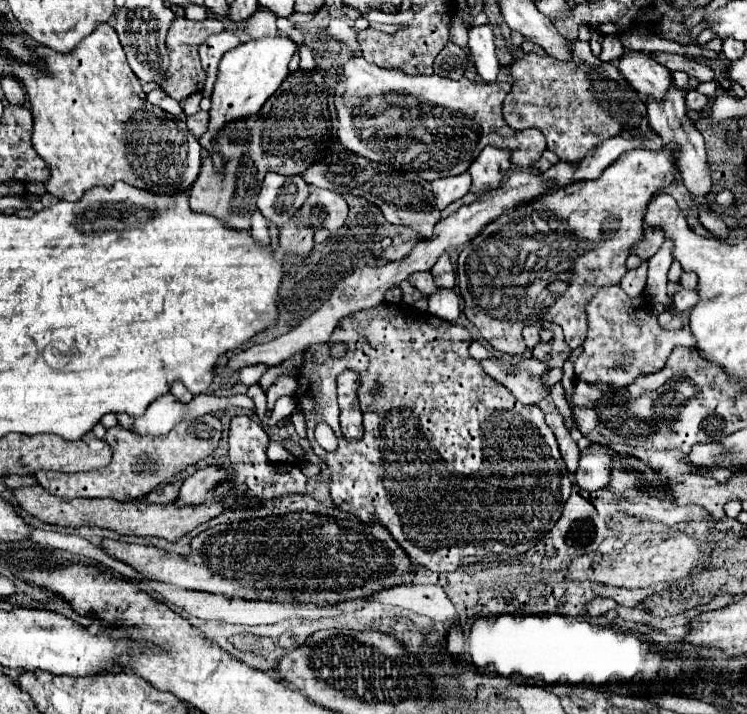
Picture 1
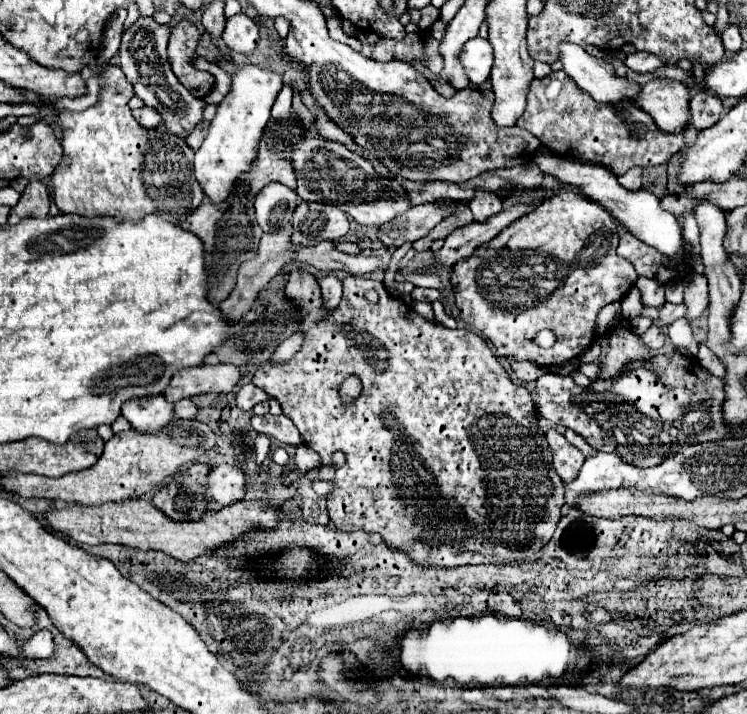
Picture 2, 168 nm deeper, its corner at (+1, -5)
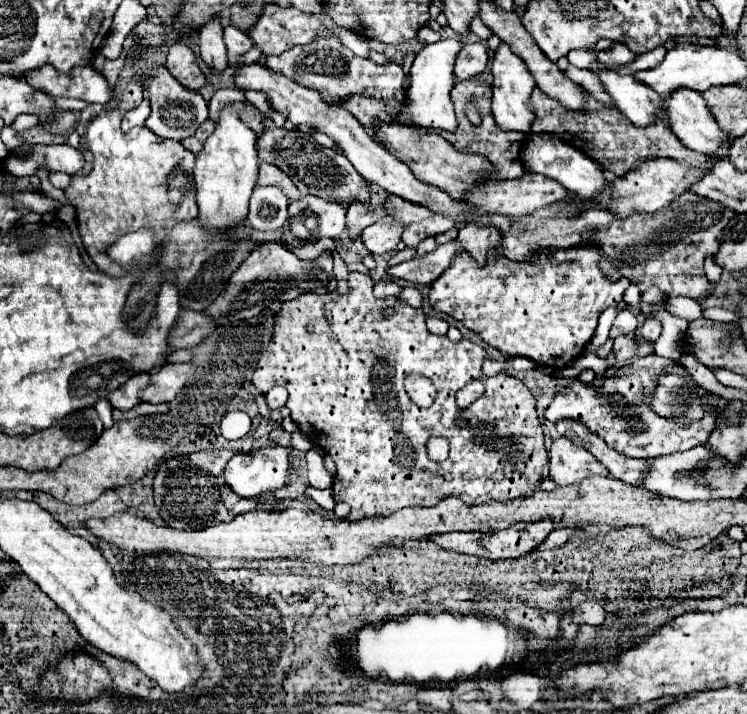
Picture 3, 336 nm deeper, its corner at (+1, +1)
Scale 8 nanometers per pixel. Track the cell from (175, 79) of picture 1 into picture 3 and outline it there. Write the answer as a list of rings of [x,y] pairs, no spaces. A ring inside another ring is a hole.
[[[176,42],[170,46],[168,56],[166,56],[166,68],[188,90],[198,90],[206,82],[198,66],[196,54],[184,42]]]

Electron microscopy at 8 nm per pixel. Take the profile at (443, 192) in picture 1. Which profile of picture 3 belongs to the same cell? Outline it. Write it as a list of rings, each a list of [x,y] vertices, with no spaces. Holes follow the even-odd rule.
[[[384,216],[372,226],[364,228],[362,242],[370,254],[392,252],[400,242],[400,226],[396,224],[396,220],[392,220],[392,216]]]

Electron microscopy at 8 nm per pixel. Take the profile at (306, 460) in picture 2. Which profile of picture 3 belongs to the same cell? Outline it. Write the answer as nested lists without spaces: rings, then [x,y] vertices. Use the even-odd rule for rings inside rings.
[[[316,450],[306,452],[306,462],[308,462],[308,478],[314,488],[330,488],[330,474],[324,468],[324,457]]]

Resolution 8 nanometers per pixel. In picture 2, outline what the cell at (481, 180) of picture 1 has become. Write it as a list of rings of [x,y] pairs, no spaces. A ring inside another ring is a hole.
[[[478,188],[474,198],[468,202],[468,208],[472,210],[474,220],[480,222],[480,220],[484,220],[484,218],[488,218],[488,216],[502,210],[502,198],[498,196],[498,192]]]

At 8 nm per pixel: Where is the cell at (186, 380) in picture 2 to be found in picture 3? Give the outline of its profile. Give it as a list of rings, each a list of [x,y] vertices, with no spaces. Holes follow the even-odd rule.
[[[190,362],[184,364],[164,364],[150,374],[150,384],[140,392],[140,400],[148,404],[164,404],[174,400],[174,396],[184,388],[184,382],[192,378],[196,368]]]

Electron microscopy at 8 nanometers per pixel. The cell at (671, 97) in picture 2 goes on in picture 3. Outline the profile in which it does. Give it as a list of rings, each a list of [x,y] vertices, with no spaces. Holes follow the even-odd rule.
[[[680,90],[676,94],[670,96],[670,100],[664,100],[664,108],[666,108],[666,122],[670,126],[670,130],[680,138],[680,142],[684,146],[688,146],[690,150],[696,150],[704,156],[714,156],[718,152],[720,146],[726,144],[728,136],[726,132],[718,126],[716,118],[712,116],[712,112],[708,110],[706,102],[702,100],[702,94],[692,92],[692,90]]]

